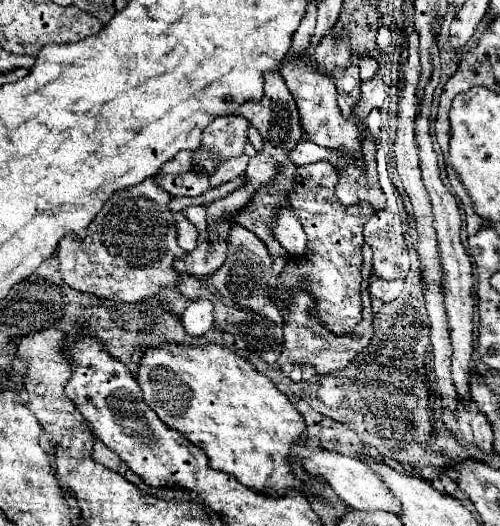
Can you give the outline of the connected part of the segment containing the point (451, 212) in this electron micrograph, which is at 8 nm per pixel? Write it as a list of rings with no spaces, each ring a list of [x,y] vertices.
[[[436,43],[430,47],[430,59],[434,65],[434,71],[430,75],[430,81],[424,87],[424,97],[418,101],[418,113],[414,121],[414,135],[416,135],[416,145],[418,145],[418,161],[420,161],[420,171],[422,171],[422,181],[424,187],[430,195],[432,203],[432,213],[434,213],[434,229],[436,229],[436,241],[438,241],[438,253],[442,261],[442,291],[444,291],[444,307],[448,313],[448,329],[450,329],[450,343],[452,343],[452,381],[458,393],[458,399],[472,399],[470,393],[470,375],[476,371],[474,361],[472,361],[472,351],[474,351],[474,341],[472,341],[472,313],[474,313],[474,297],[472,297],[472,263],[470,257],[460,241],[460,211],[454,195],[444,187],[436,163],[436,153],[432,149],[432,139],[430,139],[430,105],[432,105],[432,93],[438,85],[440,79],[440,49]]]

